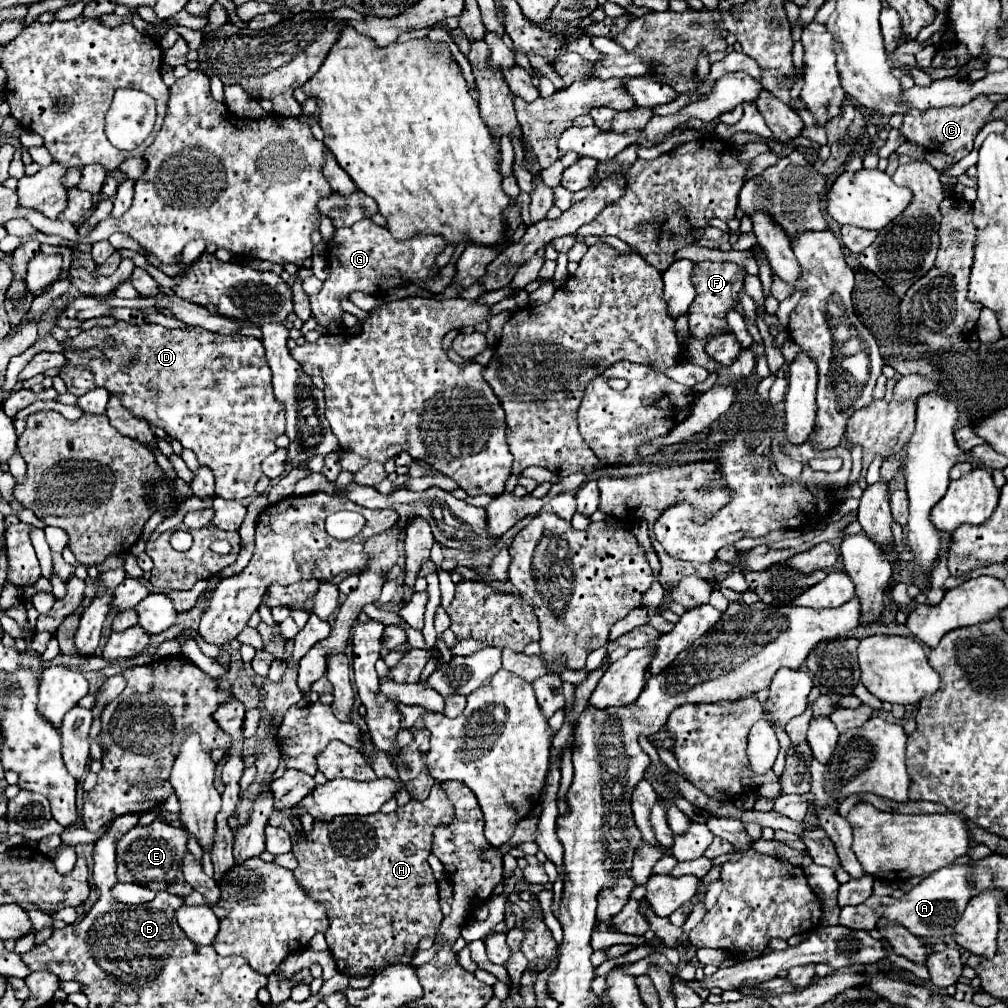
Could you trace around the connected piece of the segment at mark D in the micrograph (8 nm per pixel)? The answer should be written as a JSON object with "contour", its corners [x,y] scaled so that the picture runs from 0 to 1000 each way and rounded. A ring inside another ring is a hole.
{"contour":[[[115,318],[115,322],[111,324],[91,324],[87,328],[81,328],[77,334],[73,336],[65,336],[62,340],[65,346],[71,346],[71,344],[77,344],[77,346],[85,346],[85,344],[97,344],[103,348],[103,354],[87,354],[87,352],[73,352],[73,350],[65,350],[67,354],[67,362],[60,366],[60,374],[63,376],[65,384],[69,390],[73,390],[75,394],[87,390],[89,386],[93,384],[103,384],[107,386],[109,390],[119,390],[121,392],[121,400],[123,404],[127,404],[135,414],[141,414],[145,416],[147,420],[155,422],[155,424],[161,424],[169,434],[177,436],[181,439],[181,443],[187,443],[194,449],[198,461],[206,461],[212,469],[212,475],[214,475],[214,491],[216,493],[222,493],[222,495],[242,495],[242,493],[248,493],[252,489],[252,481],[254,477],[258,475],[260,471],[260,465],[258,465],[258,459],[274,447],[274,441],[272,441],[272,436],[282,430],[282,404],[272,396],[272,390],[270,390],[270,368],[266,364],[266,358],[264,358],[264,352],[262,352],[262,342],[258,336],[252,336],[252,334],[242,334],[242,332],[218,332],[218,330],[208,330],[208,328],[202,328],[200,324],[188,324],[188,326],[165,326],[161,322],[129,322],[129,320],[123,320],[123,318]],[[103,334],[111,334],[111,340],[105,340],[103,342]]]}

